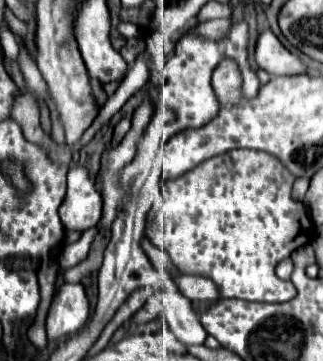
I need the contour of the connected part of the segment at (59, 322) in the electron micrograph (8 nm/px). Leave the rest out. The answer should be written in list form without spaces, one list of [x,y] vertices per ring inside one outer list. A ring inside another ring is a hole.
[[[64,283],[47,314],[47,338],[54,341],[78,333],[87,323],[89,316],[85,287],[81,283]]]

